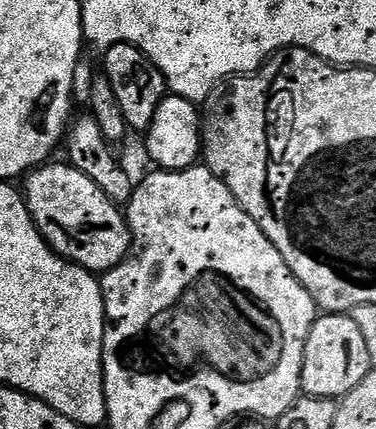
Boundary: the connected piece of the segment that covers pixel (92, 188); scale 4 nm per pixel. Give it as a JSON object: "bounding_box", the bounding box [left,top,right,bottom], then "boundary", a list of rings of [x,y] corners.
{"bounding_box":[24,163,130,275],"boundary":[[[69,163],[54,164],[39,165],[24,181],[26,206],[40,235],[59,257],[74,262],[82,269],[89,269],[95,275],[115,269],[126,258],[126,252],[130,250],[130,226],[126,224],[123,210],[114,205],[112,199],[108,199],[108,195],[104,195],[104,191],[100,191],[100,187],[96,187],[96,183],[92,183],[92,179],[88,179],[88,175],[80,175],[80,171],[73,169]]]}

